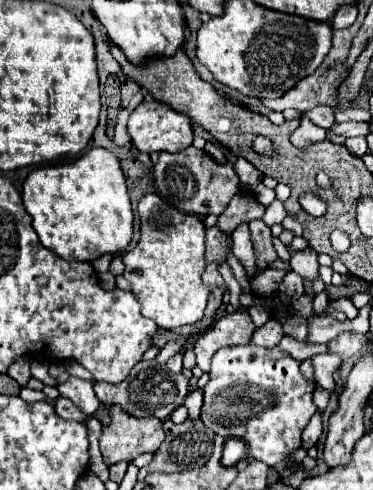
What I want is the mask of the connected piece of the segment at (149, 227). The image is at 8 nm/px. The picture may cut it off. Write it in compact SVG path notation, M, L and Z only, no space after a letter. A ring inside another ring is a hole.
M147 193L137 207L141 219L141 237L139 243L123 253L125 263L125 279L131 283L131 293L137 297L141 311L145 317L153 319L159 327L183 327L193 325L203 319L203 311L209 297L209 287L201 281L201 273L205 269L205 225L197 215L181 213L175 207L169 207L157 193Z

